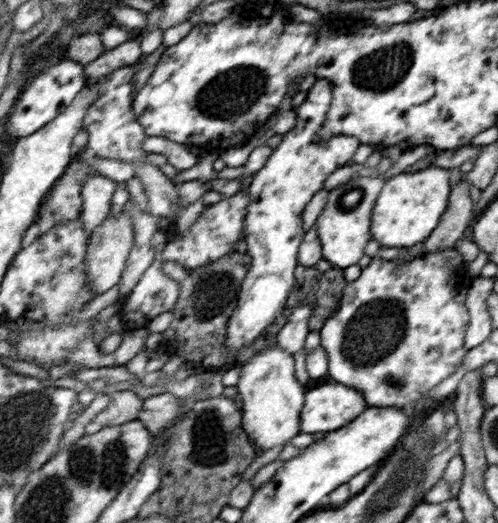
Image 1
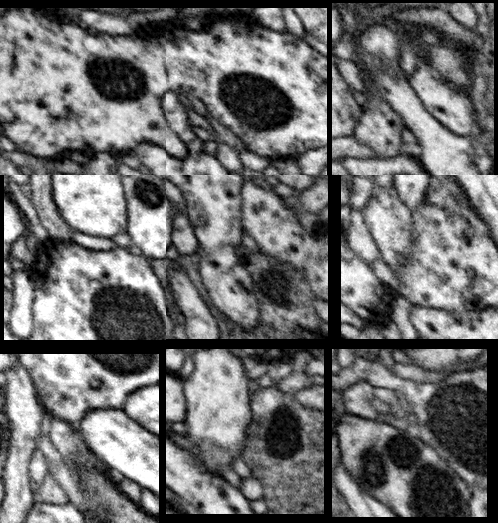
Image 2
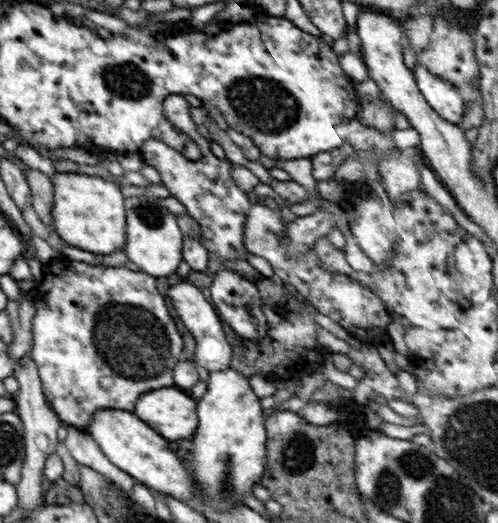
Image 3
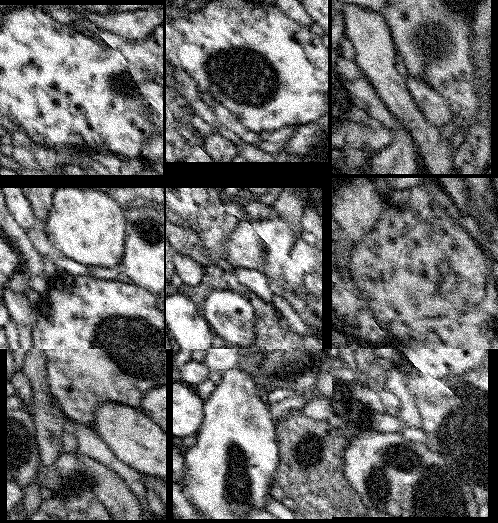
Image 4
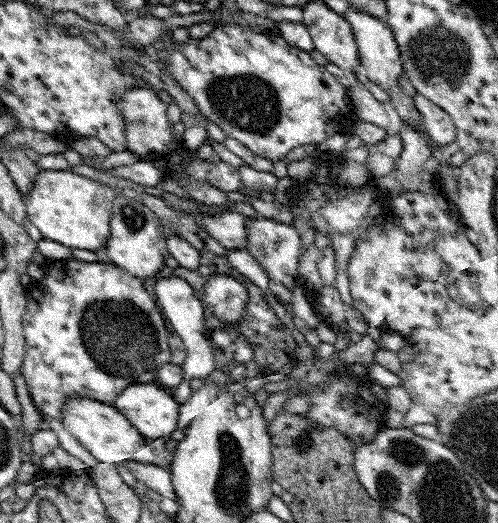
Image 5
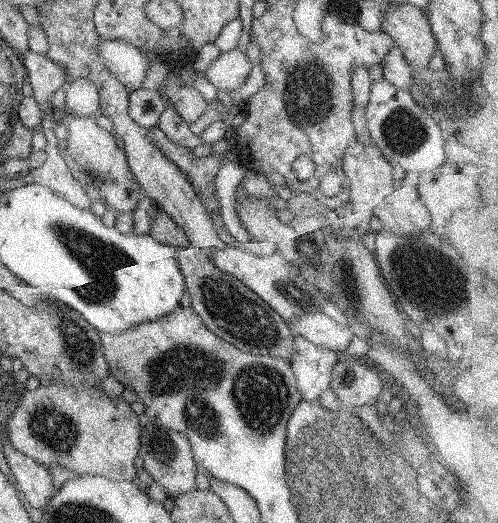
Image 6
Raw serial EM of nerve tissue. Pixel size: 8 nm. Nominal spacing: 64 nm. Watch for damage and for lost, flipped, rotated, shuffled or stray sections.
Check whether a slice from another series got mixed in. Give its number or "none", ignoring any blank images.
6

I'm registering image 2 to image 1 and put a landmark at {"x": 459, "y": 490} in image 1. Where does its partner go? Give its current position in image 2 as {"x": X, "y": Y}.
{"x": 31, "y": 495}

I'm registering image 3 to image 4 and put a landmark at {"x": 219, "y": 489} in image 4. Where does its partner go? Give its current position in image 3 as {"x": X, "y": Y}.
{"x": 211, "y": 493}

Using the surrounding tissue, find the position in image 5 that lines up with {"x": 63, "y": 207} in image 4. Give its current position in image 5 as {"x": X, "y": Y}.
{"x": 49, "y": 189}

